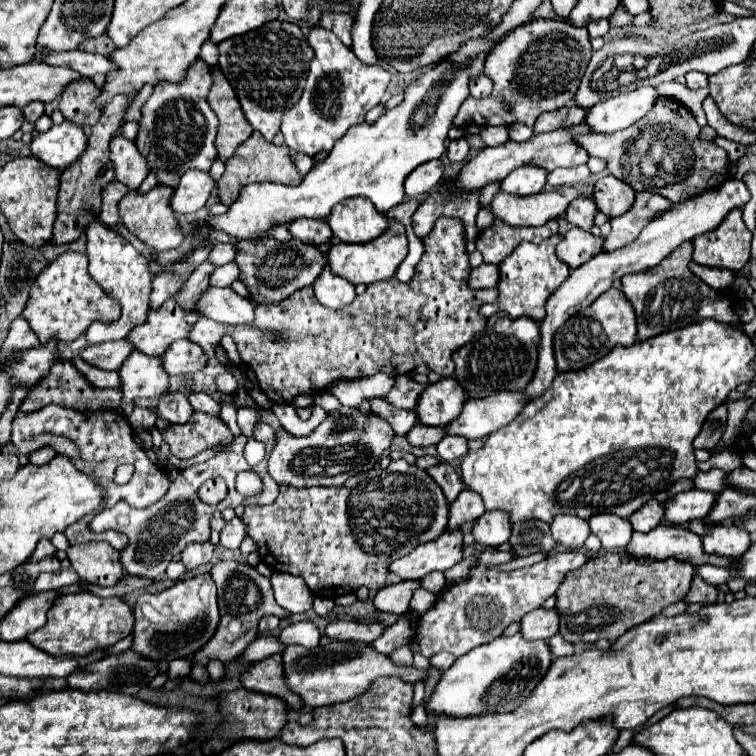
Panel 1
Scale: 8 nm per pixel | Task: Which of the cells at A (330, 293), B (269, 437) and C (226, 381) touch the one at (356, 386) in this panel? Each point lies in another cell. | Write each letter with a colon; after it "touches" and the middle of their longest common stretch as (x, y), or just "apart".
A: apart
B: apart
C: apart

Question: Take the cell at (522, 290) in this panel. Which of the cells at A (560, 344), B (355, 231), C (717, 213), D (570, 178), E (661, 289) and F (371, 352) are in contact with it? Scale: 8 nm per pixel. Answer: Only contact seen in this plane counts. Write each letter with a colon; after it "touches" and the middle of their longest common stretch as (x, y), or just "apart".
A: apart
B: apart
C: touches (552, 294)
D: apart
E: apart
F: touches (497, 294)

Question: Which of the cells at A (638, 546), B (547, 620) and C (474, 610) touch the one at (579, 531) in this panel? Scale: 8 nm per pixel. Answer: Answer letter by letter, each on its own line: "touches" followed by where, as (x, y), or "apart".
A: apart
B: apart
C: touches (575, 549)

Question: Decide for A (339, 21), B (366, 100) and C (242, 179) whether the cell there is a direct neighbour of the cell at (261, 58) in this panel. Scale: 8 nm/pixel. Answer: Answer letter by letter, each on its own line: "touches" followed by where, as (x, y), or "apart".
A: apart
B: touches (305, 79)
C: touches (263, 135)

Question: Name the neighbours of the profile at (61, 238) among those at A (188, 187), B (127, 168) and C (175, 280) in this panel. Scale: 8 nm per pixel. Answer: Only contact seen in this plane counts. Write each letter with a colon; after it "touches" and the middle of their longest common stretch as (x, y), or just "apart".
A: apart
B: touches (111, 158)
C: apart

